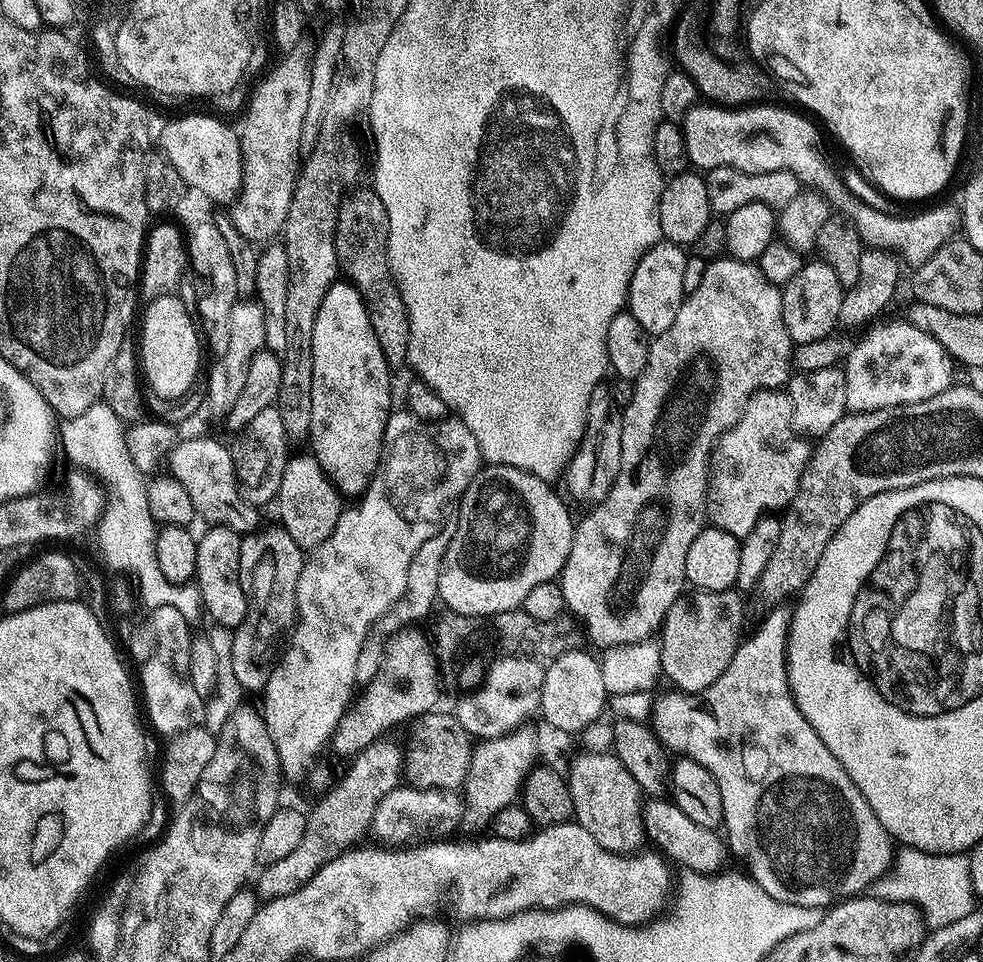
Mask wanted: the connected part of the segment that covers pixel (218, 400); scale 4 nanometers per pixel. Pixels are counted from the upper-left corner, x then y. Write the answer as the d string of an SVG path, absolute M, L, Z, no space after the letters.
M240 300L230 310L230 342L226 354L215 357L211 362L212 369L207 369L206 379L208 389L205 392L205 400L202 406L190 418L178 425L178 432L183 439L193 440L199 436L207 436L213 430L212 423L215 420L223 421L228 411L238 402L238 394L242 394L242 386L246 386L246 370L250 370L250 358L258 354L264 348L266 338L266 324L264 322L264 309L252 300Z

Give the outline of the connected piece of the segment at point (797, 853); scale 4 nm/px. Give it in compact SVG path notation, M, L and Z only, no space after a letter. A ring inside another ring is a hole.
M781 606L763 617L753 636L745 635L730 666L701 692L668 690L652 708L650 727L669 753L698 762L710 770L722 790L722 825L727 847L745 864L766 894L787 904L827 909L841 898L863 893L893 863L894 841L846 774L842 762L830 754L814 726L806 722L788 685L788 627L792 608Z

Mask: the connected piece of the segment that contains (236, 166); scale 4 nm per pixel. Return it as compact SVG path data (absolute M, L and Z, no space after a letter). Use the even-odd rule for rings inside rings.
M184 116L181 120L172 120L163 125L164 133L160 136L159 147L162 154L182 174L185 185L196 192L201 192L208 200L220 204L216 206L228 206L233 203L240 192L240 185L243 182L243 158L240 154L240 137L234 131L231 132L220 120L212 116Z

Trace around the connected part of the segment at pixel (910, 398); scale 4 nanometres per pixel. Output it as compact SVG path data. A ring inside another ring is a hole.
M904 318L889 324L880 323L873 323L869 327L873 328L853 343L847 360L843 361L848 412L869 412L922 402L952 387L954 364L937 340Z

